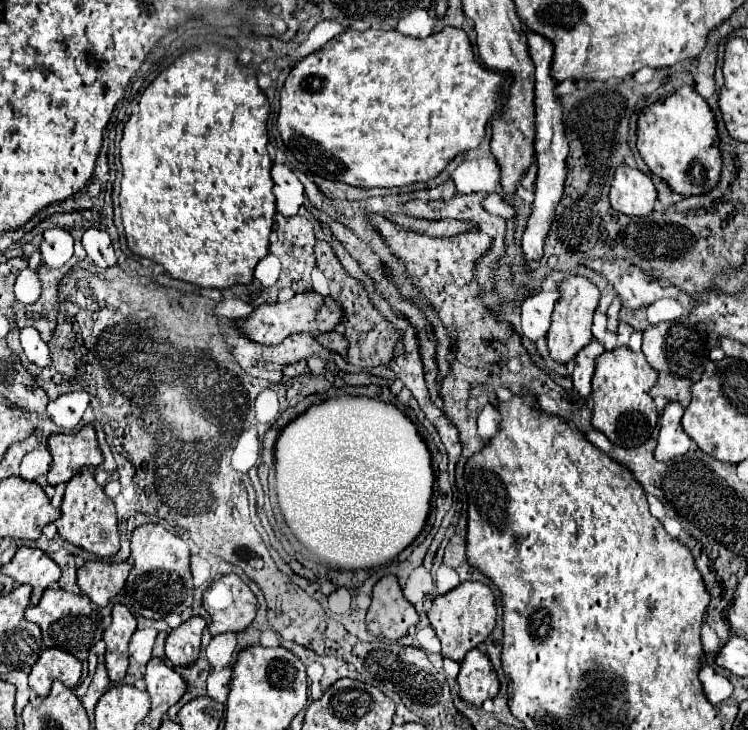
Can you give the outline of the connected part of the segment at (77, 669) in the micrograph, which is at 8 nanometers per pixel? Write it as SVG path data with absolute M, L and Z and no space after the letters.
M47 648L39 660L33 664L29 674L29 686L39 694L47 696L51 692L53 680L61 680L67 688L75 688L81 678L81 662L59 648Z

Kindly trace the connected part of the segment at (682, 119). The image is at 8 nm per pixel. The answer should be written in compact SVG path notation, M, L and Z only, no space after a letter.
M693 86L675 90L665 100L653 102L639 112L637 150L649 170L681 196L707 194L719 184L721 154L715 114Z

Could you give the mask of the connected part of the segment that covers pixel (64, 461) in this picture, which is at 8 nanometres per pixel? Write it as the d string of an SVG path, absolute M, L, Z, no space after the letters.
M91 424L73 434L51 434L49 452L53 456L47 478L51 486L67 482L85 466L97 468L103 462L103 454L99 450L97 436Z

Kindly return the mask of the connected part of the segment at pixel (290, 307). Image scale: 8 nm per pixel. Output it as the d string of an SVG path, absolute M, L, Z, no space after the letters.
M303 292L303 294L295 294L289 302L261 304L249 316L235 320L235 326L251 342L265 344L265 346L277 346L293 332L323 334L323 332L331 332L335 324L339 322L341 322L341 306L333 298L321 296L317 292Z

